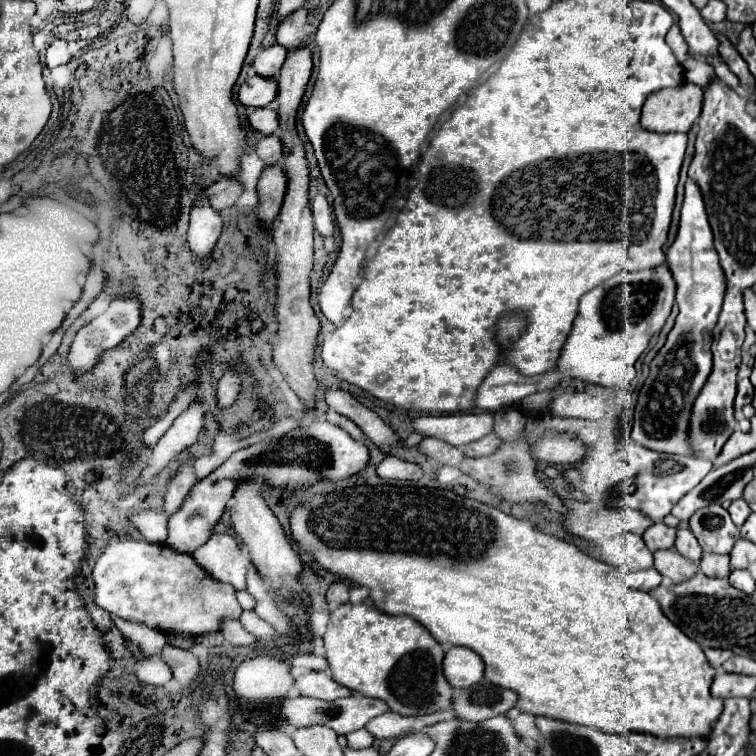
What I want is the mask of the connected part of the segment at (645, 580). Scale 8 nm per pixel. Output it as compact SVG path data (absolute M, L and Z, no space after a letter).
M650 568L650 570L644 570L644 572L632 572L632 574L628 574L626 582L628 582L628 586L632 586L636 590L650 592L656 586L660 586L662 576L660 576L660 572L656 572L654 568Z

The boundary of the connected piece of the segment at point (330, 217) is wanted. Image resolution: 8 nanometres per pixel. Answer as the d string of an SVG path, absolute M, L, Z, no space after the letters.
M322 194L314 196L312 212L314 212L314 226L320 232L320 236L332 238L334 236L334 214L332 214L330 202Z

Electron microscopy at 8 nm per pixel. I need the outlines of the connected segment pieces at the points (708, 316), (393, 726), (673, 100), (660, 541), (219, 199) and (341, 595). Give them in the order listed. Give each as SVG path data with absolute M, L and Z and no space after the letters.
M692 178L686 180L680 228L674 244L666 252L666 260L678 284L676 302L680 314L672 332L668 334L664 348L652 360L650 376L640 390L634 412L632 440L656 452L698 456L688 444L688 418L692 414L692 404L700 394L700 388L712 372L712 330L722 308L726 280L714 248L714 236L708 224L708 214L704 210L704 198Z
M386 712L386 714L380 714L368 722L368 732L374 738L394 738L394 736L408 734L420 726L428 726L434 722L438 722L436 714L420 716L420 718L406 718L406 716L394 714L394 712Z
M680 84L652 92L642 108L642 126L652 132L688 132L702 110L702 88Z
M658 522L644 532L644 540L652 552L662 548L672 548L676 540L676 528L670 528L664 522Z
M222 178L206 188L212 208L216 208L216 210L230 208L240 198L242 192L244 192L244 186L242 186L240 178Z
M336 580L336 582L328 588L328 592L326 592L328 604L344 604L344 602L348 602L348 590L350 590L350 586L348 586L346 582Z

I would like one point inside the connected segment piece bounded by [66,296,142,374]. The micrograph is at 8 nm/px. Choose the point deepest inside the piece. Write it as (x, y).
(122, 318)

